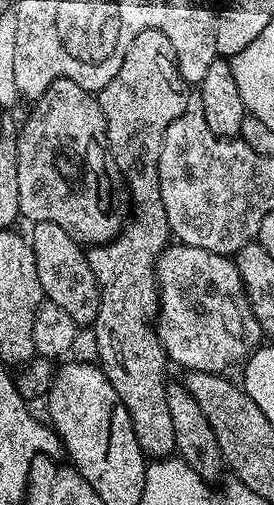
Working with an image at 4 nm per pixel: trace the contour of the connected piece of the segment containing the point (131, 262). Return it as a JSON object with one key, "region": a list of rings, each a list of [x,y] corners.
{"region":[[[147,29],[146,31],[142,31],[142,35],[138,35],[138,39],[134,39],[134,43],[130,43],[130,51],[126,51],[126,59],[122,59],[122,67],[118,67],[118,75],[114,75],[114,79],[110,79],[110,83],[106,83],[106,87],[99,90],[98,93],[104,122],[108,124],[108,132],[106,134],[107,152],[114,158],[115,168],[117,165],[118,168],[125,169],[125,171],[128,172],[128,193],[132,196],[132,218],[129,219],[128,226],[126,226],[125,229],[123,226],[112,240],[105,241],[102,245],[89,248],[86,253],[90,267],[96,276],[96,282],[100,285],[100,306],[98,307],[98,315],[94,322],[94,330],[96,329],[96,353],[100,356],[100,358],[98,358],[100,370],[106,375],[106,379],[110,379],[114,391],[118,391],[118,399],[122,399],[122,403],[130,415],[130,423],[134,427],[134,435],[138,439],[138,447],[144,451],[144,456],[148,459],[170,457],[176,453],[174,422],[170,420],[170,403],[168,402],[166,380],[164,381],[166,358],[157,329],[160,315],[160,291],[156,283],[156,261],[159,259],[160,253],[163,252],[164,249],[167,249],[170,244],[170,230],[168,220],[166,219],[166,207],[162,207],[162,191],[160,190],[160,180],[158,179],[158,159],[162,155],[162,143],[164,142],[164,136],[170,127],[170,123],[174,123],[174,119],[178,119],[178,115],[182,115],[182,111],[186,111],[190,100],[190,94],[188,94],[188,92],[190,92],[190,86],[187,81],[182,79],[182,75],[180,74],[180,64],[176,61],[174,43],[170,43],[170,39],[166,39],[166,35],[162,30]]]}

